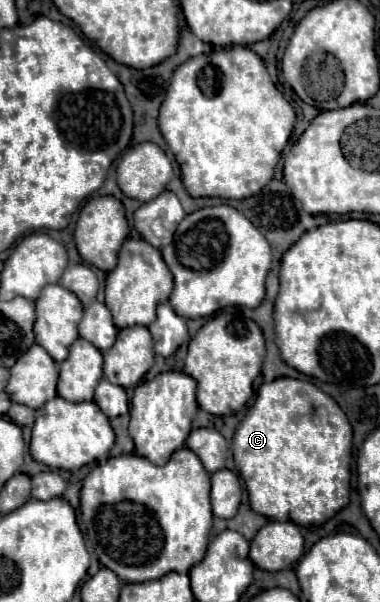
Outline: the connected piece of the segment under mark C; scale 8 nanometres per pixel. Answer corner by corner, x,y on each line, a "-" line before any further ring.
276,378
270,384
262,384
256,396
254,406
248,410
246,418
242,420
242,424
236,428
234,434
234,442
232,442
232,452
234,452
234,462
246,482
246,490
250,496
250,508
266,518
274,518
280,522
294,522
298,526
318,526
324,524
326,520
330,520
338,510
342,510
348,504
348,496
350,496
350,460
352,460
352,426
348,422
348,416
342,412
342,408
328,398
324,392
318,390
318,386
314,386
312,382
304,382
304,380
296,380
296,378

